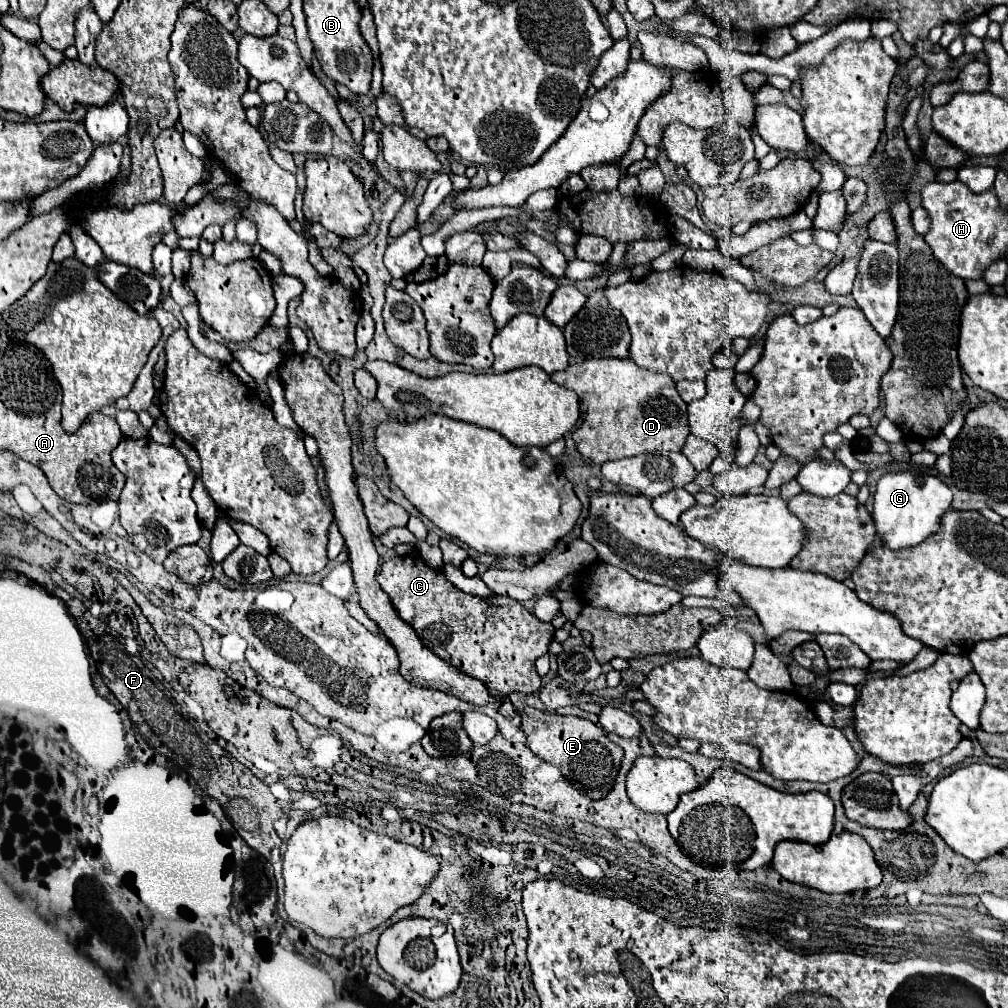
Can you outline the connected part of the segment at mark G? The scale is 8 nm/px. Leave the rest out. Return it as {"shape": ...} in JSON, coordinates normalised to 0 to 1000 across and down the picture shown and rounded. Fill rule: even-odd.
{"shape":[[[891,467],[877,469],[871,475],[867,489],[867,521],[881,545],[899,545],[917,537],[921,531],[929,529],[933,513],[944,499],[942,483],[929,471],[911,467]]]}

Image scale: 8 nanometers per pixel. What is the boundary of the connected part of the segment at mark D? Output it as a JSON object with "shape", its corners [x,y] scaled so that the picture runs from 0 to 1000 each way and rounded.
{"shape":[[[583,356],[575,362],[565,362],[560,368],[548,372],[548,376],[575,394],[575,404],[581,406],[581,414],[577,422],[569,428],[567,436],[571,439],[571,447],[577,451],[581,459],[597,461],[601,457],[629,453],[635,449],[647,447],[675,447],[679,443],[681,434],[685,432],[683,414],[681,414],[681,400],[673,392],[669,378],[663,372],[649,370],[637,364],[631,364],[625,356]]]}

